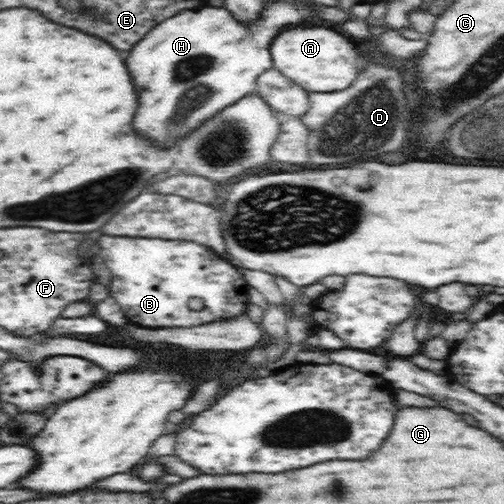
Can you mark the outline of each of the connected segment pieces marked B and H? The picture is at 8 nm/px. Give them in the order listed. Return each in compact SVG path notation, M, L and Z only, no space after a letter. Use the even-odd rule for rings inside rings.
M100 235L101 252L104 264L112 275L110 295L122 307L124 315L130 322L150 328L167 326L194 326L209 323L212 320L226 320L242 313L248 303L248 289L244 278L236 268L220 260L208 248L196 242L180 242L180 240L138 240L138 237ZM190 298L202 298L203 310L192 310L188 306Z
M272 2L266 8L266 12L262 10L259 18L247 26L237 22L225 7L218 9L208 5L182 10L180 14L157 24L150 33L146 34L146 38L142 38L126 52L126 60L124 60L138 104L132 114L132 124L130 124L132 132L158 150L174 148L178 140L190 134L190 130L196 130L198 126L202 126L202 122L214 118L224 108L245 98L248 92L252 93L252 86L256 86L256 78L266 69L274 68L270 53L278 30L284 30L286 26L302 24L312 18L314 16L306 10L294 10L294 6L290 4Z

